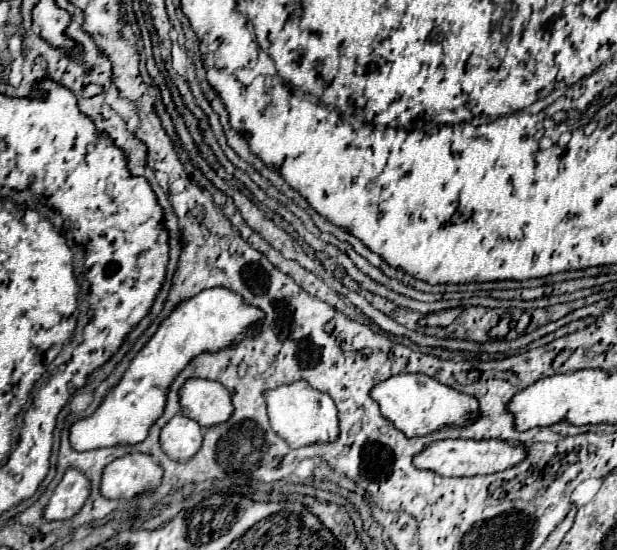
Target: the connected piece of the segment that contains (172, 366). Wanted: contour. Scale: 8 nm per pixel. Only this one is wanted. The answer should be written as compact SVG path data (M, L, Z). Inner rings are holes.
M227 288L201 290L199 294L195 294L187 300L181 300L173 308L173 312L159 324L157 332L147 340L147 344L137 352L137 356L131 360L129 368L125 370L123 378L107 392L107 396L99 404L99 408L91 416L75 420L71 424L71 428L69 428L71 446L77 452L85 452L85 450L105 448L105 446L113 446L113 444L137 444L137 442L145 440L149 428L153 426L153 420L157 420L157 416L161 416L161 408L165 408L165 392L169 390L173 376L177 376L177 372L181 372L181 368L185 368L185 364L189 364L189 360L193 360L193 356L199 356L201 352L217 352L217 348L225 348L225 346L241 340L241 336L245 336L245 332L247 332L247 326L261 320L261 316L263 316L263 312L259 308L245 304L241 300L241 296L237 296L235 292L229 292Z

